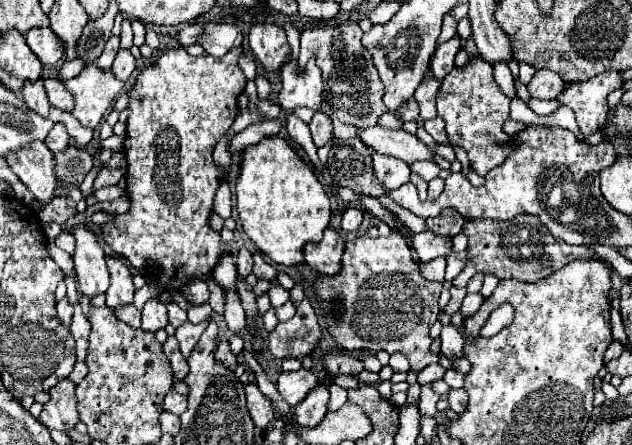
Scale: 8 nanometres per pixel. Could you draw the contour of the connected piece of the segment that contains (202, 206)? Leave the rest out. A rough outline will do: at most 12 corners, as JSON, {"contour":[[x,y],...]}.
{"contour":[[244,46],[166,51],[130,95],[118,257],[164,289],[232,253],[210,227]]}

